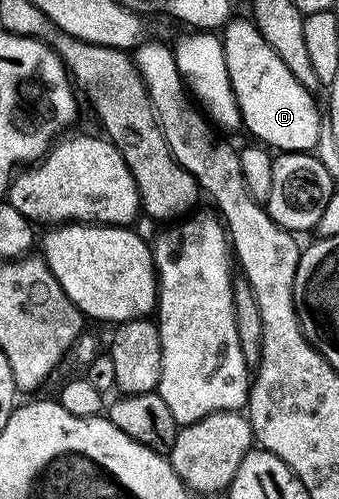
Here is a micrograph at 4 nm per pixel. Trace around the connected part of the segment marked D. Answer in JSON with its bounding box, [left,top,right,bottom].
[222,18,320,152]

